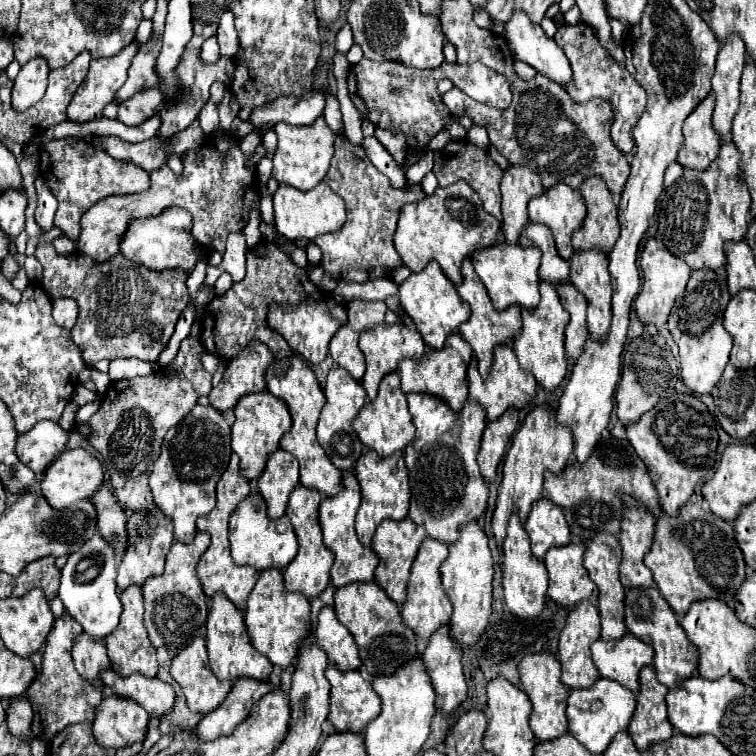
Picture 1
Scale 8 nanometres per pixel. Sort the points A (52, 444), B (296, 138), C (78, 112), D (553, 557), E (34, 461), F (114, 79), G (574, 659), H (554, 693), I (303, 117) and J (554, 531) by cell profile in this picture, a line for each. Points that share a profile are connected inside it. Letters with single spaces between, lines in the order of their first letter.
A E
B
C F
D
G
H
I
J

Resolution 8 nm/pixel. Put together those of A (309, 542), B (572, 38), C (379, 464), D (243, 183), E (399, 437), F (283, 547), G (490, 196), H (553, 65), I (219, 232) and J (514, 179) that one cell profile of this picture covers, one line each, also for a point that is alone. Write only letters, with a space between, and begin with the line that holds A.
A
B
C
D I
E
F
G
H
J

